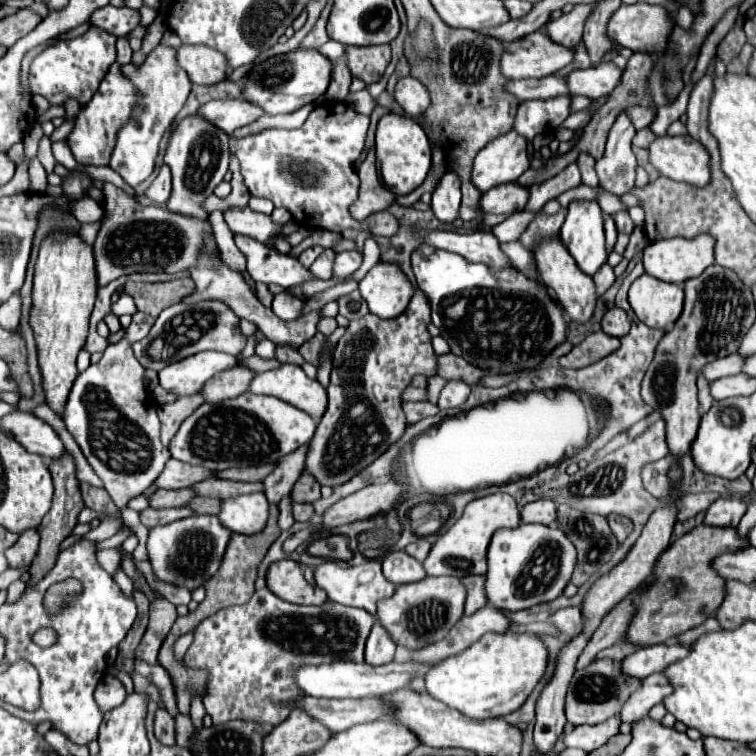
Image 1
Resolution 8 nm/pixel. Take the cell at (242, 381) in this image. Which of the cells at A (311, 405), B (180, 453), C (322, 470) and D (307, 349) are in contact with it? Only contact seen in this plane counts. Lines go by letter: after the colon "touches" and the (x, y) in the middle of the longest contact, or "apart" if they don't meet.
A: touches (251, 381)
B: touches (226, 399)
C: apart
D: apart

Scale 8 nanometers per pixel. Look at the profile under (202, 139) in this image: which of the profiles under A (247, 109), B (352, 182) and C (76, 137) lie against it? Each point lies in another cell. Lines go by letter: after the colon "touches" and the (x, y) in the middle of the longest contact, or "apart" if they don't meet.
A: touches (214, 124)
B: touches (229, 145)
C: apart

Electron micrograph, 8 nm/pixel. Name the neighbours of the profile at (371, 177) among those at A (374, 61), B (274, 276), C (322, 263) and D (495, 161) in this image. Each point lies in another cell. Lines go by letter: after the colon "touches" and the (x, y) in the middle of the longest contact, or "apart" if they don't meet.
A: apart
B: apart
C: apart
D: apart

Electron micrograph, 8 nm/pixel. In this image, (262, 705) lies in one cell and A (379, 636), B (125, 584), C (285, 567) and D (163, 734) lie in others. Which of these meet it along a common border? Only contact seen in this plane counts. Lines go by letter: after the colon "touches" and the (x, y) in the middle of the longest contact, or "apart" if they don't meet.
A: touches (366, 640)
B: apart
C: touches (292, 602)
D: apart

